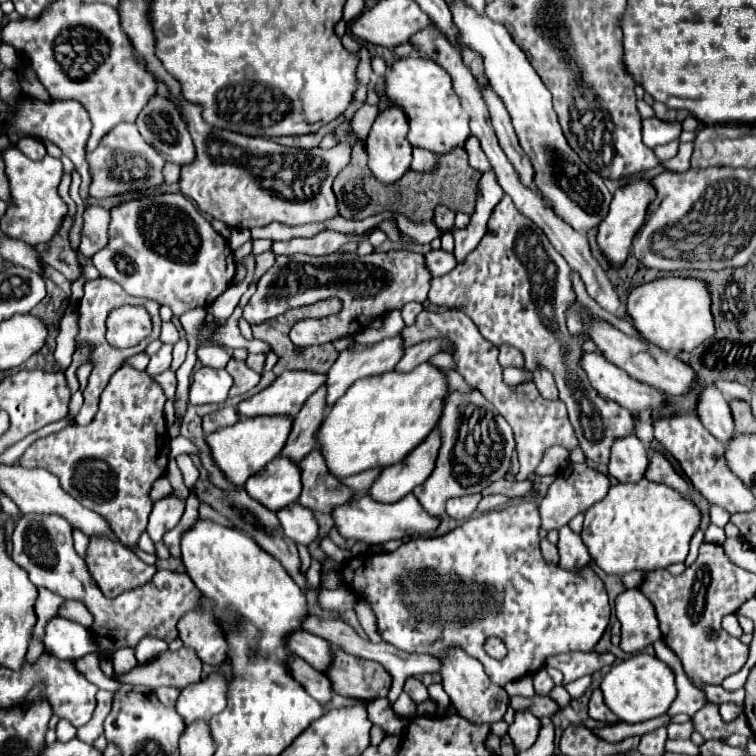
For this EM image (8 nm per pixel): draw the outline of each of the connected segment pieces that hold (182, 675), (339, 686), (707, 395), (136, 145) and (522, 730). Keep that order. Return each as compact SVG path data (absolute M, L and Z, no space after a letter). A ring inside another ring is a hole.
M182 647L178 651L166 651L158 657L136 665L132 671L124 675L114 675L120 683L130 685L146 685L150 689L158 689L160 685L184 689L184 685L192 685L200 681L202 661L190 647Z
M330 645L330 653L332 663L324 675L330 677L332 693L360 701L374 701L388 695L392 677L382 665L350 655L336 645Z
M708 385L700 391L696 415L718 441L726 443L734 435L734 419L730 417L730 405L714 385Z
M120 123L110 133L106 133L100 141L100 145L86 155L92 183L90 183L90 195L92 197L112 197L122 195L136 189L148 189L160 185L162 179L162 167L164 161L142 141L142 135L138 133L138 127L134 123Z
M516 713L514 723L508 727L508 735L514 741L516 753L530 749L538 739L538 719L534 715Z

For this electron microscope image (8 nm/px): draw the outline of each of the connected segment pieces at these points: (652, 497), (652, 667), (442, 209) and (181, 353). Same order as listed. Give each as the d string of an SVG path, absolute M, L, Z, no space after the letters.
M642 479L638 483L618 483L610 487L604 501L586 511L580 537L602 571L624 575L630 571L646 573L666 569L672 563L682 563L698 527L700 511L690 499L678 497L674 489L662 483Z
M638 653L626 661L616 663L608 675L604 677L600 691L604 701L612 713L626 723L640 723L654 717L660 717L668 711L672 701L676 699L676 685L674 685L674 671L654 655Z
M438 205L434 209L434 225L440 229L440 233L452 233L454 231L454 211L450 211L446 205Z
M180 339L180 341L174 345L174 365L172 365L174 371L184 363L186 351L188 351L188 341L186 341L186 339Z

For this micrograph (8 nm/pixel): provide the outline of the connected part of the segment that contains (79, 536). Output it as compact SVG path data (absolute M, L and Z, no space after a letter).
M73 529L72 535L76 553L78 553L80 557L84 557L88 548L89 538L87 536L83 536L85 534L79 529Z

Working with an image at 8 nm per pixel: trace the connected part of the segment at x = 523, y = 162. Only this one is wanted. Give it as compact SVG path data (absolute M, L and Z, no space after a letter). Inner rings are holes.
M490 87L482 89L482 93L484 93L484 99L488 103L488 109L490 109L490 115L492 115L492 125L496 129L500 147L506 153L506 157L510 159L510 163L514 165L514 169L516 169L522 185L526 185L528 189L532 189L536 195L542 197L542 201L548 207L552 207L550 201L542 195L542 191L534 185L534 169L532 169L532 163L530 163L528 155L524 153L524 149L518 143L518 137L514 133L514 127L510 125L510 117L506 117L506 109L502 109L502 101L498 101L496 93L492 93Z

